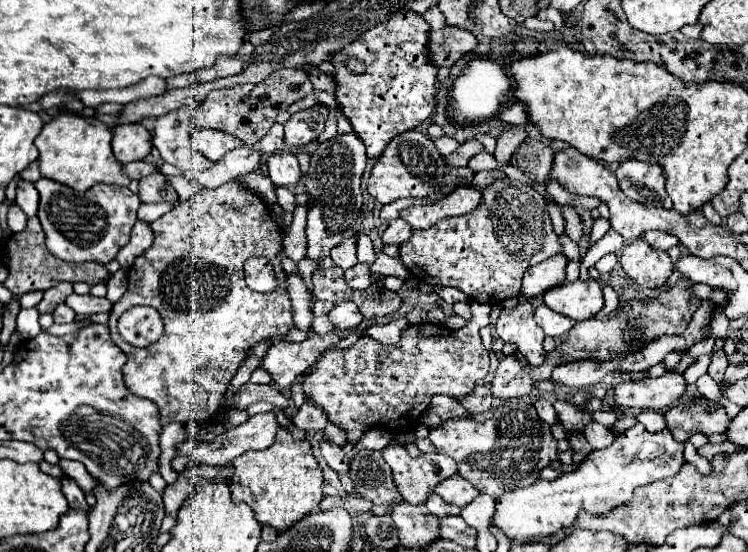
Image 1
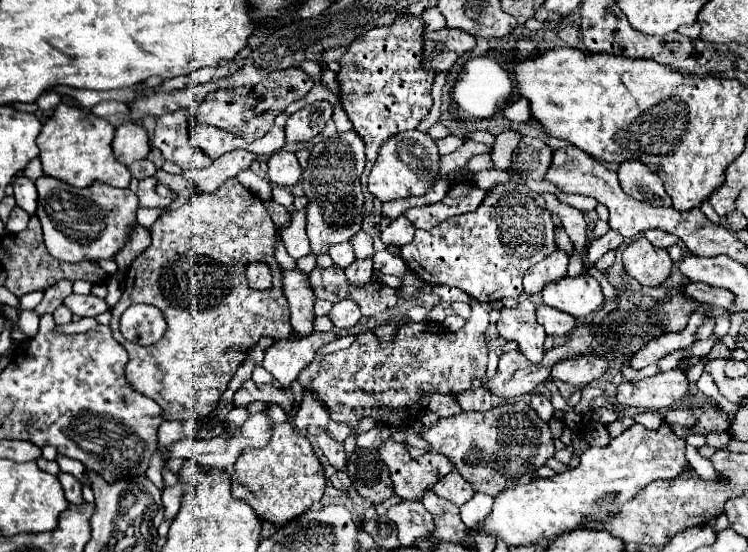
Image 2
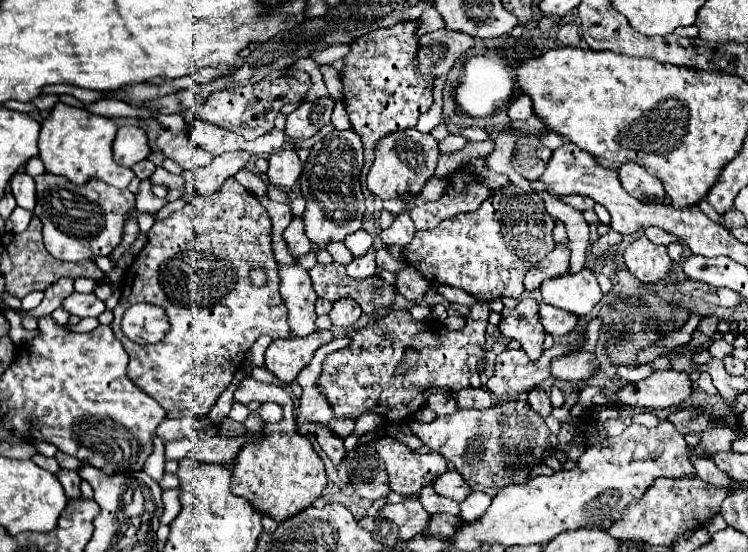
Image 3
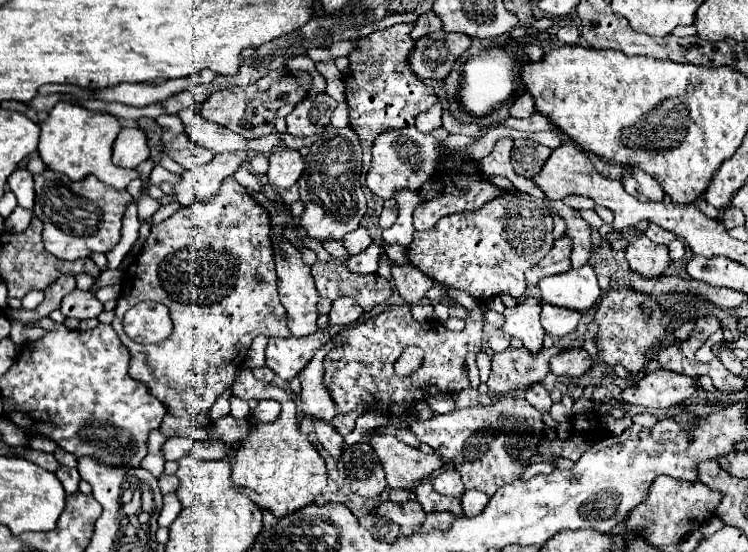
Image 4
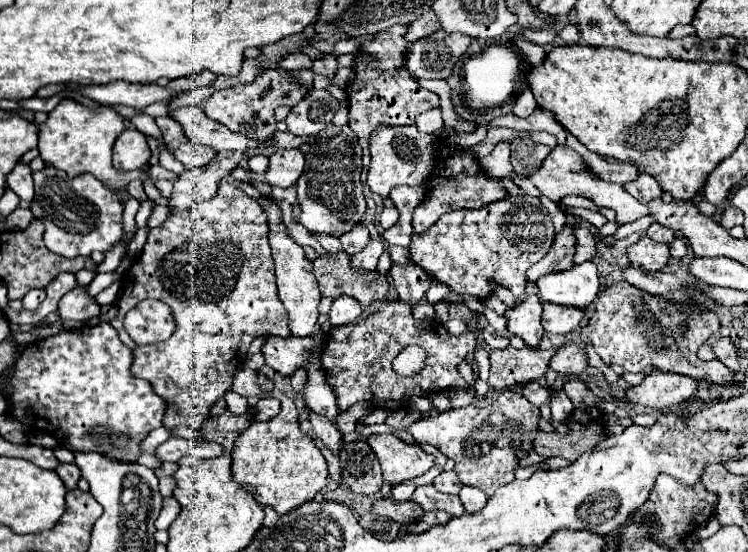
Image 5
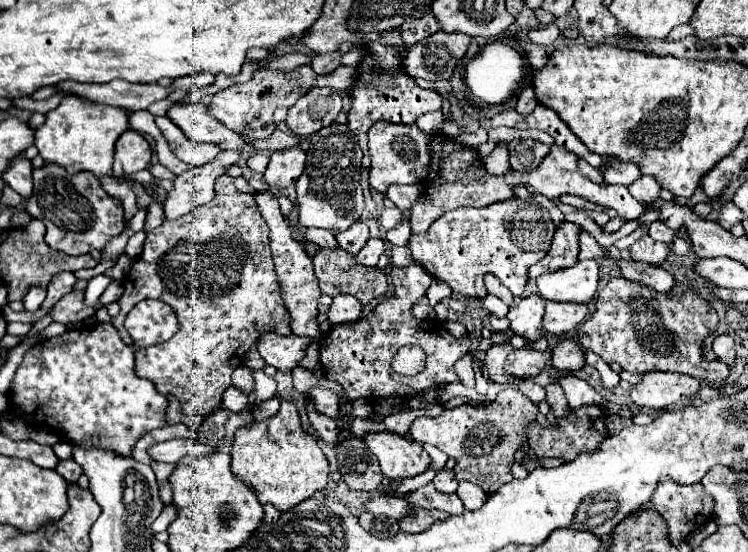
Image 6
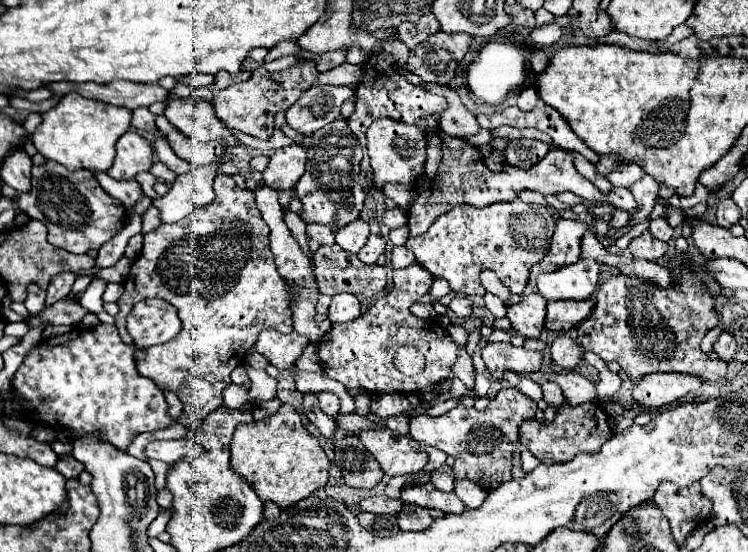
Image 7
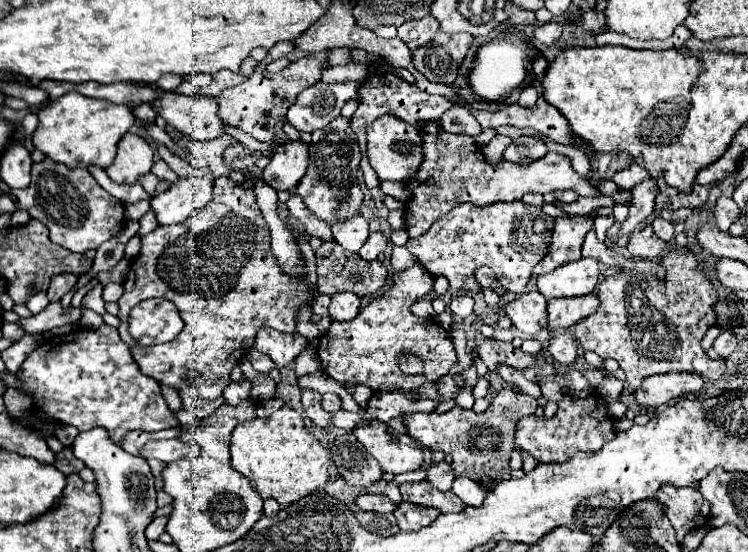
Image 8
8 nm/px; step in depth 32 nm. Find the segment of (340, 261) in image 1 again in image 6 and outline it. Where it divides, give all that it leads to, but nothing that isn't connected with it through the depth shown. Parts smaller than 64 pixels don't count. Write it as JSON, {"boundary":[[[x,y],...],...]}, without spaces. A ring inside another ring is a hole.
{"boundary":[[[306,228],[306,238],[310,242],[316,242],[320,248],[334,248],[338,246],[334,234],[326,228]]]}

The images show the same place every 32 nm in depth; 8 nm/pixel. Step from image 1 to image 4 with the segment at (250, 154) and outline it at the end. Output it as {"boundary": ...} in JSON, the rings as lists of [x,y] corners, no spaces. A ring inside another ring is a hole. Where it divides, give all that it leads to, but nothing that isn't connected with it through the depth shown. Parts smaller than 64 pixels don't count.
{"boundary":[[[222,152],[214,160],[196,170],[186,170],[182,180],[174,186],[174,202],[182,208],[192,206],[196,200],[208,200],[218,194],[218,188],[226,176],[232,176],[238,166],[248,160],[246,152]]]}

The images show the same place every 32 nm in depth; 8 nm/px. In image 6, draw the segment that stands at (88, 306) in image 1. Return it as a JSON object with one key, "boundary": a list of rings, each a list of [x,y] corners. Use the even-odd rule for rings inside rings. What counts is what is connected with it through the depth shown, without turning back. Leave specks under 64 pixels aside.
{"boundary":[[[72,292],[66,298],[62,298],[60,302],[56,302],[56,306],[48,312],[48,316],[54,322],[62,322],[62,324],[76,324],[82,322],[84,318],[92,316],[94,310],[82,304],[82,292]]]}

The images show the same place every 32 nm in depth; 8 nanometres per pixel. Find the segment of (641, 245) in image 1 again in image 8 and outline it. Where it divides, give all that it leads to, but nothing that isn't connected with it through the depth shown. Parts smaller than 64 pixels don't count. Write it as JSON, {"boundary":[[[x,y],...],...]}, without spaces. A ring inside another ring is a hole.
{"boundary":[[[648,224],[644,230],[630,236],[626,248],[630,250],[632,256],[638,256],[638,258],[658,258],[664,252],[666,242],[662,242],[652,232],[652,224]]]}

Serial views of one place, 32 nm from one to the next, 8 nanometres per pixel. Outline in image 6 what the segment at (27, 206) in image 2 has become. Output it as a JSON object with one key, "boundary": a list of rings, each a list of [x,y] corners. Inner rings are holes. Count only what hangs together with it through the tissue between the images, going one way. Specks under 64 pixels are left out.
{"boundary":[[[18,154],[2,174],[4,182],[20,196],[32,194],[32,164],[24,154]]]}

